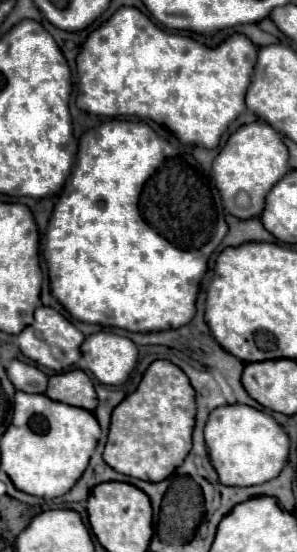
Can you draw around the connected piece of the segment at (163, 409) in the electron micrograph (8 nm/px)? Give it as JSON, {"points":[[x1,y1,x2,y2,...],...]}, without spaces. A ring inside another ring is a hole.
{"points":[[155,360,139,388,127,396,111,416,109,440,103,452,105,462,133,478,161,482,173,474,191,450,191,432,195,426,195,390,181,368,167,360]]}

